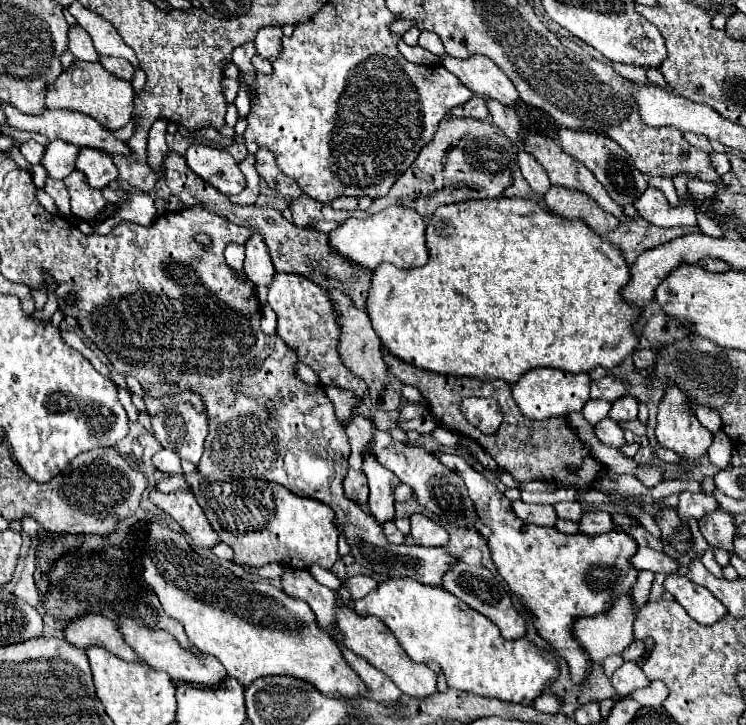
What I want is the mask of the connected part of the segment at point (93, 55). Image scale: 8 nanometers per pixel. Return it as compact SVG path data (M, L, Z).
M72 26L70 34L68 34L68 50L78 58L78 60L86 60L86 62L96 62L98 60L98 52L92 44L92 38L86 30L82 30L80 26Z

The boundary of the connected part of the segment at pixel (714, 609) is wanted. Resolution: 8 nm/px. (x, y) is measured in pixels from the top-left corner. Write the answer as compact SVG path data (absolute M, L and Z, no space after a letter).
M670 574L666 576L664 586L670 594L674 594L678 604L682 604L686 612L700 624L714 624L728 614L726 606L710 590L688 580L686 576Z

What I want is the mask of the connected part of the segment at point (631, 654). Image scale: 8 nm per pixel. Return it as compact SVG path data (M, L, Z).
M634 640L624 652L622 652L622 658L624 660L640 660L640 656L644 654L644 642L642 640Z

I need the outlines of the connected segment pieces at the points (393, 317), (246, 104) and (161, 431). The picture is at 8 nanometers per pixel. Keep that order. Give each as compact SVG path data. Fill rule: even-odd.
M498 198L498 200L468 200L468 202L458 202L458 204L448 204L440 206L430 218L428 224L424 224L424 218L416 214L416 210L408 210L406 206L390 206L384 208L378 214L368 216L366 220L358 218L348 218L342 226L330 232L330 246L338 250L342 256L350 258L352 262L358 262L360 266L366 268L378 268L374 270L372 278L372 290L368 296L368 314L372 328L384 342L390 354L402 358L404 362L438 372L438 374L450 374L450 376L474 376L480 380L506 380L508 384L516 382L524 372L540 366L550 366L550 368L560 368L572 374L578 372L592 372L594 368L602 366L606 370L616 368L624 362L624 358L636 350L638 346L638 326L642 318L642 310L638 306L628 304L622 298L622 288L630 280L630 266L626 264L626 258L618 246L612 242L604 240L598 236L586 222L580 222L576 218L559 217L544 208L540 208L534 200L524 200L524 198Z
M240 78L240 94L238 94L238 98L236 98L236 108L238 108L238 114L240 114L240 118L244 118L248 112L250 112L250 100L248 100L248 92L246 92L246 84L244 84L244 80Z
M182 390L178 394L162 396L162 398L144 394L144 404L152 424L150 434L158 440L158 444L166 450L176 452L182 460L190 460L192 464L198 464L204 452L206 434L208 434L208 416L206 416L204 400L200 398L200 394L192 394L192 390Z

